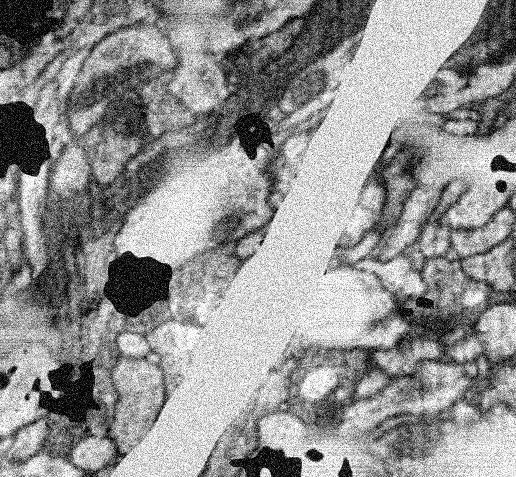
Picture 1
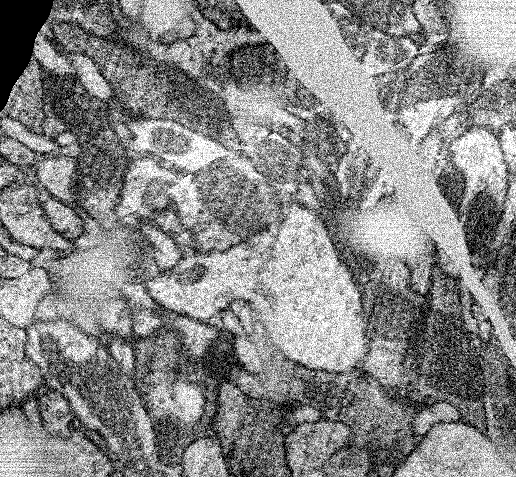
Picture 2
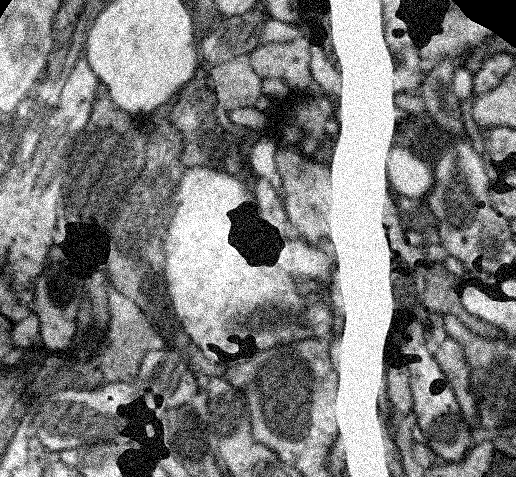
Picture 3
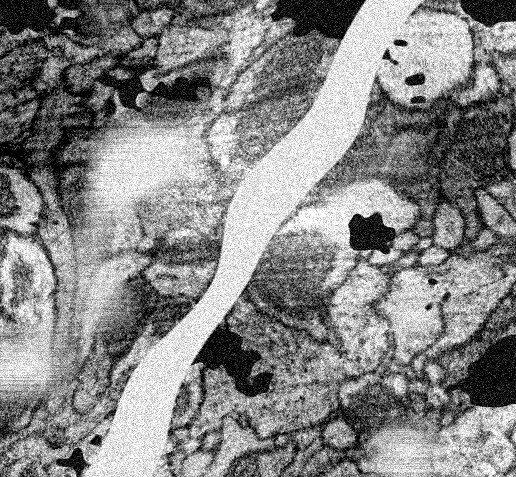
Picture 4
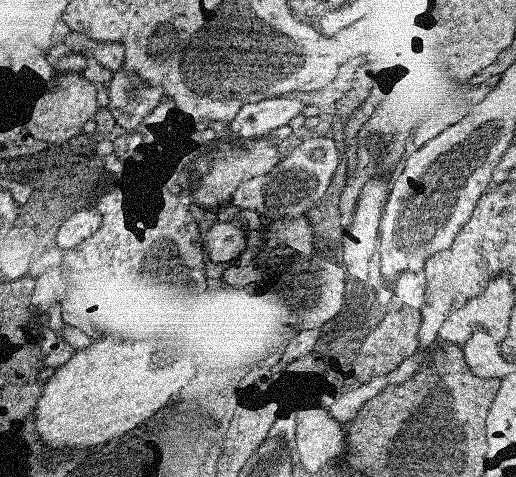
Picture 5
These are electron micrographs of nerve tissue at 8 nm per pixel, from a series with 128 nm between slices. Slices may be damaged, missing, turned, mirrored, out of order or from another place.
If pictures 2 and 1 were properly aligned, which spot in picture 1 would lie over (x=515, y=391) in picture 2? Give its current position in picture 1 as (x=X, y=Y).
(x=8, y=265)

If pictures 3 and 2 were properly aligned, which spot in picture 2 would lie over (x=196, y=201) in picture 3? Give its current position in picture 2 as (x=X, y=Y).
(x=344, y=357)

